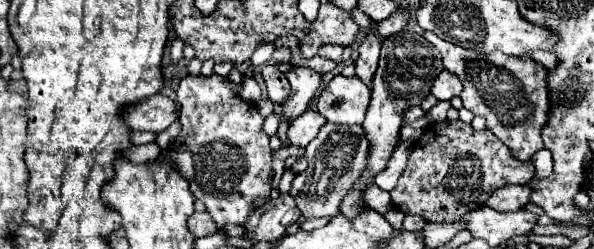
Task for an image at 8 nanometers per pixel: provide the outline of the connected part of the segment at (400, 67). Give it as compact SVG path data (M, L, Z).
M404 30L402 34L396 34L382 42L378 70L372 78L372 98L370 98L370 106L366 112L366 120L362 124L368 140L372 140L372 156L368 160L368 168L366 168L364 176L360 176L360 180L356 180L356 184L352 186L352 192L348 192L348 196L342 200L340 212L344 212L346 216L356 216L356 212L360 212L360 208L366 206L360 192L364 192L366 186L370 182L374 182L374 176L386 168L386 164L392 156L392 150L396 146L396 140L400 138L402 110L408 106L420 104L422 98L430 92L432 80L442 70L444 70L444 66L440 60L440 52L436 52L436 48L432 44L428 44L428 40L418 32Z

